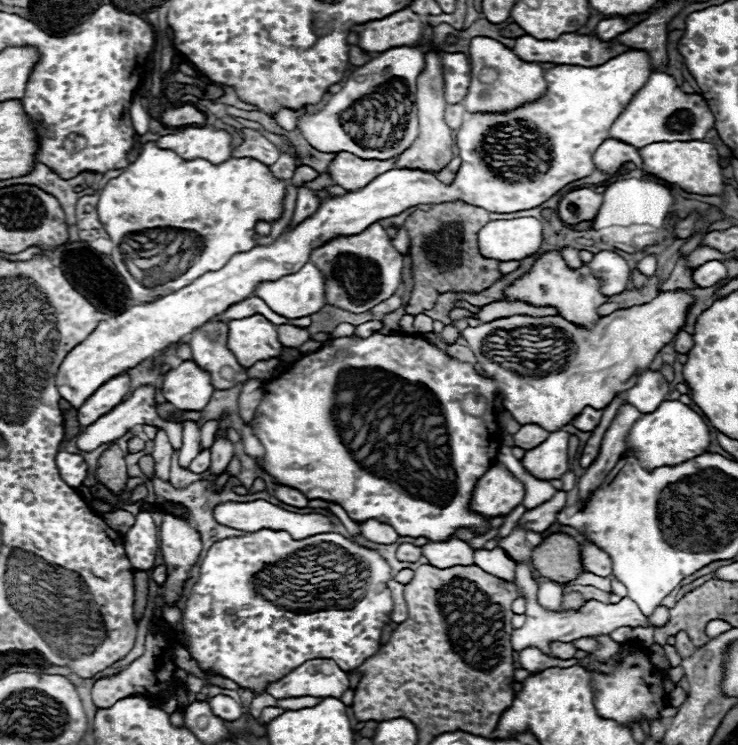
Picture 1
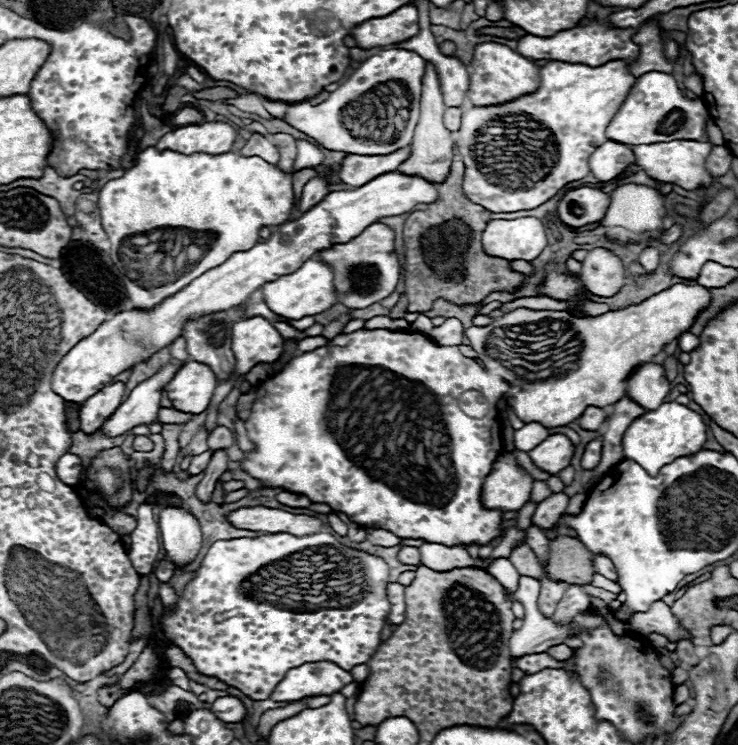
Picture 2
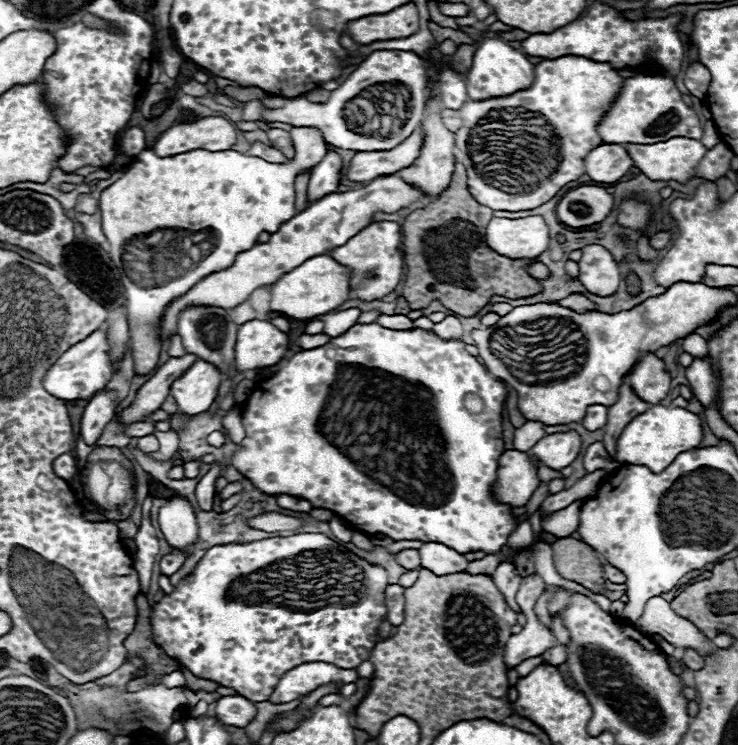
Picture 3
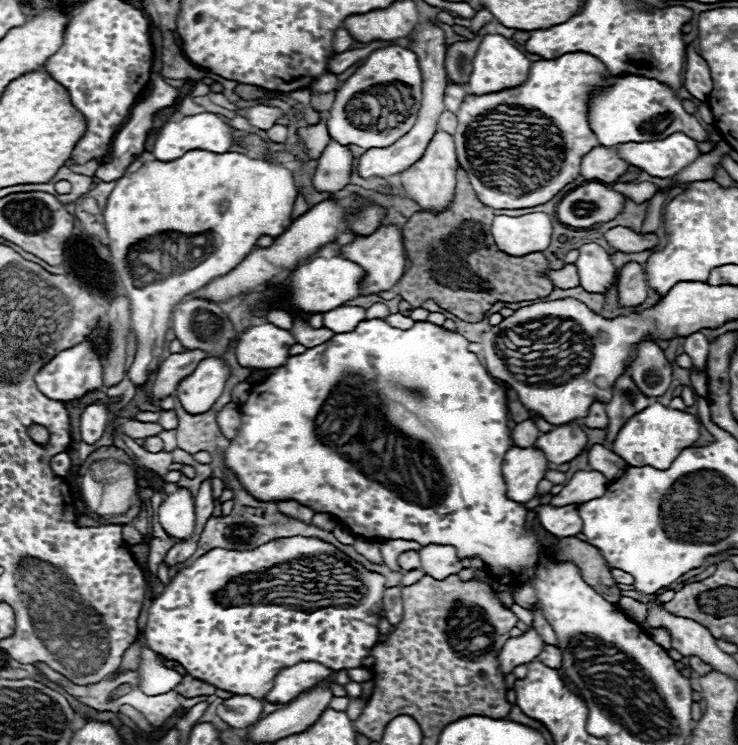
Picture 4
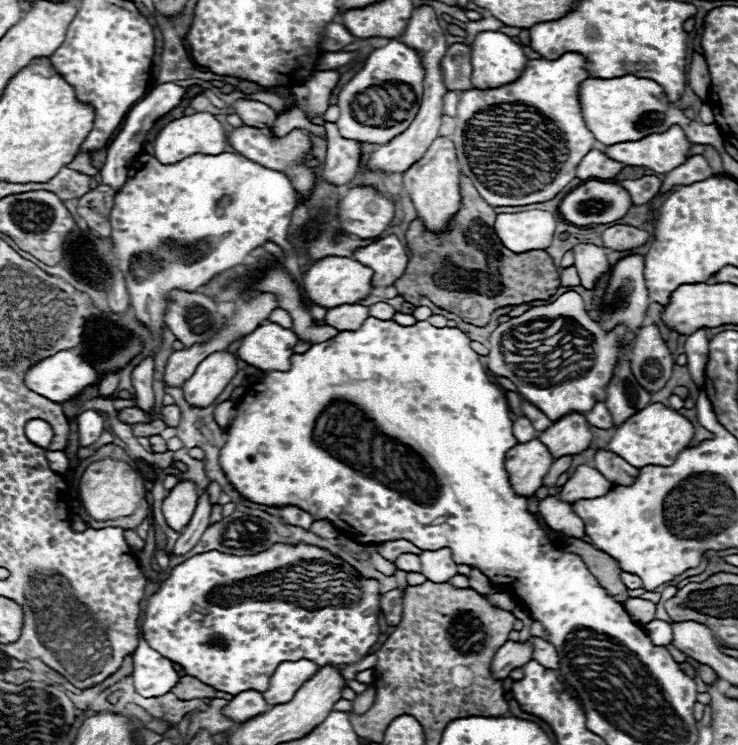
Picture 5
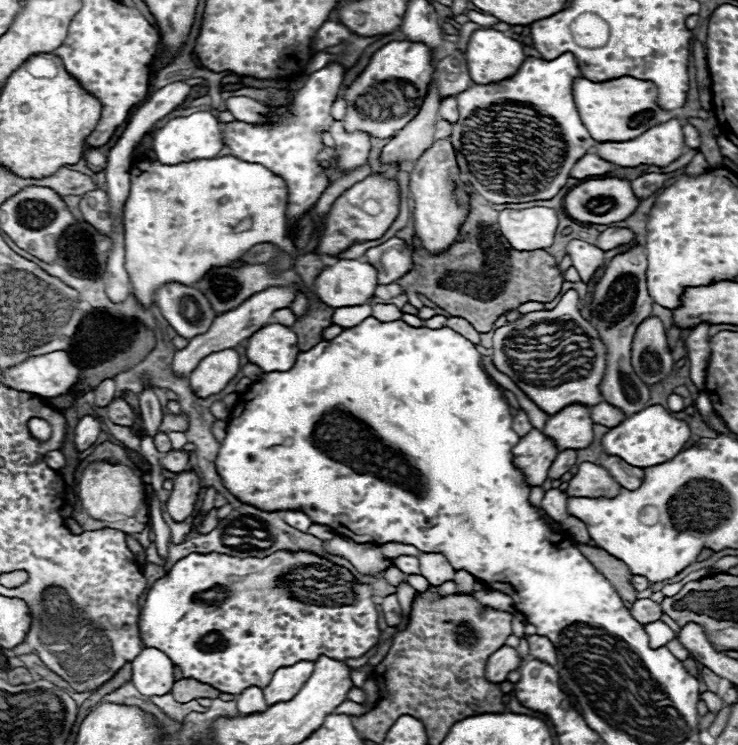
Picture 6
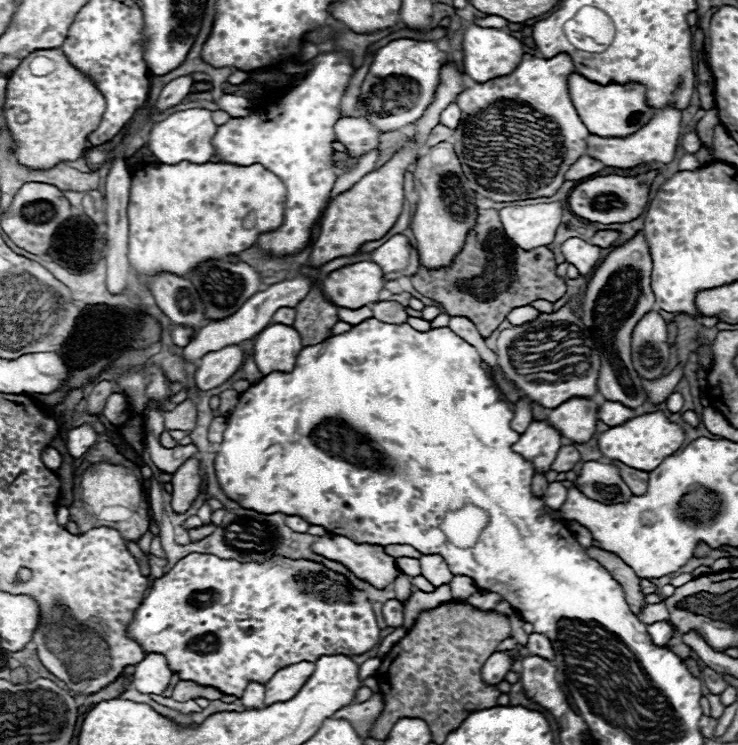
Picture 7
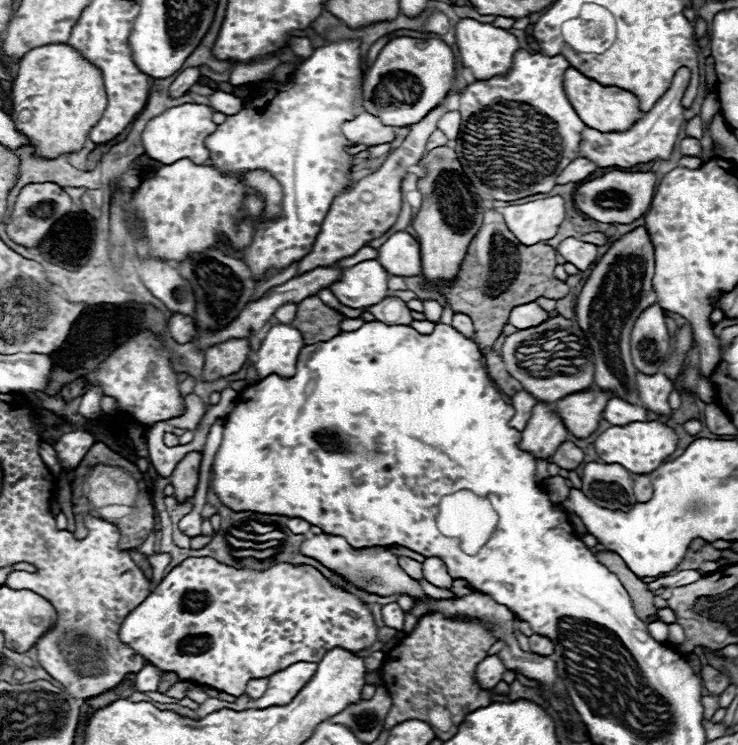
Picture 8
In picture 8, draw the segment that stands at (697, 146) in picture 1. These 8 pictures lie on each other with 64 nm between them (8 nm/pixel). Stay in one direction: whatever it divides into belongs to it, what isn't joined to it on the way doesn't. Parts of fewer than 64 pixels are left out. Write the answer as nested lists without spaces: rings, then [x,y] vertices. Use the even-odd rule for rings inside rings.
[[[678,70],[670,90],[662,96],[662,100],[650,110],[646,112],[646,116],[636,122],[636,126],[632,126],[626,132],[612,132],[612,134],[604,134],[598,130],[592,130],[586,126],[584,130],[584,138],[580,142],[580,152],[584,158],[596,162],[600,168],[608,168],[608,166],[618,166],[618,168],[632,168],[634,164],[640,162],[650,162],[650,160],[670,160],[674,144],[676,144],[676,136],[680,132],[680,126],[684,122],[684,108],[680,104],[682,94],[686,90],[690,82],[690,72]]]

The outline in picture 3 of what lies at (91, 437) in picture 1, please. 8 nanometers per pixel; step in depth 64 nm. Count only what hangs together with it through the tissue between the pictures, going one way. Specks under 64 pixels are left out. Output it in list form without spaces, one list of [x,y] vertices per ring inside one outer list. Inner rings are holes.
[[[186,354],[182,358],[170,358],[168,362],[164,362],[156,370],[156,374],[138,388],[134,402],[120,414],[116,414],[118,422],[122,422],[124,426],[130,426],[134,422],[146,422],[146,418],[156,412],[170,394],[172,382],[180,374],[184,374],[184,370],[188,370],[188,366],[192,366],[196,360],[198,358],[194,354]]]

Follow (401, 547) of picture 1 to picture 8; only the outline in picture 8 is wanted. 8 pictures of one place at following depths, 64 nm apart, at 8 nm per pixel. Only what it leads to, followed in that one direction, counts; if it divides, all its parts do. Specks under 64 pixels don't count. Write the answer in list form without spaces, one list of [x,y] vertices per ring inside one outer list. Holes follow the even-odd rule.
[[[398,558],[398,564],[400,568],[414,580],[420,580],[422,578],[422,564],[416,562],[416,560],[410,560],[410,558]]]

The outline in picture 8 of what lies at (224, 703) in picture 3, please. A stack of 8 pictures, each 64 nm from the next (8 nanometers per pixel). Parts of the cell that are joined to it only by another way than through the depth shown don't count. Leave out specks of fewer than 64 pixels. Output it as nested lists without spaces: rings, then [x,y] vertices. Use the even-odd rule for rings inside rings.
[[[268,678],[250,680],[250,682],[248,682],[248,686],[246,686],[246,696],[248,696],[250,700],[258,700],[258,698],[264,694],[266,686],[268,686]]]

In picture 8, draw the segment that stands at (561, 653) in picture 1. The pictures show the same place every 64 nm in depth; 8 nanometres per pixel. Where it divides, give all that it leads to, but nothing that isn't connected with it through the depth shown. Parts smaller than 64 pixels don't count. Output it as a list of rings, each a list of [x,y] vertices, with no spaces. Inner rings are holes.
[[[532,634],[530,636],[530,652],[540,654],[540,656],[552,656],[554,654],[554,644],[550,638],[540,636],[540,634]]]

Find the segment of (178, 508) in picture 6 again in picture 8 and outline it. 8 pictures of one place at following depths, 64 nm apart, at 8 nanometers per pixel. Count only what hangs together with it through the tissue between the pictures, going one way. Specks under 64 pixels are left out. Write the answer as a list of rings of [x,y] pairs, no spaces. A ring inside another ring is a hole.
[[[190,452],[178,462],[176,470],[172,472],[170,480],[172,480],[172,486],[174,486],[174,498],[176,498],[178,504],[184,504],[184,502],[188,502],[188,498],[194,496],[196,486],[198,486],[200,462],[202,462],[202,454]]]

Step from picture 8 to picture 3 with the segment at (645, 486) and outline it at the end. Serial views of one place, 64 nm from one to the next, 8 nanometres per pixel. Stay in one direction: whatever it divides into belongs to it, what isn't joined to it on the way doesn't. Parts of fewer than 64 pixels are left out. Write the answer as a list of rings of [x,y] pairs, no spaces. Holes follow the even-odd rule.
[[[594,442],[586,448],[586,454],[584,454],[584,468],[588,472],[592,470],[600,470],[604,468],[606,472],[614,472],[616,468],[620,466],[620,462],[612,462],[604,450],[604,444],[602,442]]]

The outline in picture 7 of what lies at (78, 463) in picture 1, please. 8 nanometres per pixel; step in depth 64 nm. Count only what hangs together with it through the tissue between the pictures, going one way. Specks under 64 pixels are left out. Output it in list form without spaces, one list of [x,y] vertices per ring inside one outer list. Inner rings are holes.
[[[48,448],[48,450],[44,450],[44,454],[42,454],[42,462],[50,468],[50,470],[58,470],[60,466],[62,466],[62,454],[58,452],[58,450],[54,450],[54,448]]]

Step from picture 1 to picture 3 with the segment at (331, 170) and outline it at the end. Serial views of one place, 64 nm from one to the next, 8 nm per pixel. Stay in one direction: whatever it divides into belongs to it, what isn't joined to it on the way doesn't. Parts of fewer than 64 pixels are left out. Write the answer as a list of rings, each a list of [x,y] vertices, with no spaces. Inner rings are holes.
[[[418,126],[410,138],[388,152],[356,152],[356,156],[348,164],[346,178],[350,182],[370,182],[372,178],[384,174],[396,174],[400,168],[410,166],[416,160],[416,156],[420,154],[420,146],[422,134]]]

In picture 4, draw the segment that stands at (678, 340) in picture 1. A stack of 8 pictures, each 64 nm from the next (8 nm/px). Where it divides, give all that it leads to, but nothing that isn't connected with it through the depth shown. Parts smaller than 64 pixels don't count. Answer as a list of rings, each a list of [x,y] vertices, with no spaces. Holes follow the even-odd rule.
[[[694,332],[684,340],[684,352],[692,358],[694,368],[704,368],[710,352],[710,342],[704,338],[704,334]]]

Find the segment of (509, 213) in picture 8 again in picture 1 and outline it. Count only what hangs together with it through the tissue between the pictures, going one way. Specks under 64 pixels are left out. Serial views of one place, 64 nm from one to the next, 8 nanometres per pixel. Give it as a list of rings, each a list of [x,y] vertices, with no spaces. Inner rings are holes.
[[[536,218],[490,220],[478,232],[478,250],[486,258],[508,262],[534,254],[542,244],[542,222]]]

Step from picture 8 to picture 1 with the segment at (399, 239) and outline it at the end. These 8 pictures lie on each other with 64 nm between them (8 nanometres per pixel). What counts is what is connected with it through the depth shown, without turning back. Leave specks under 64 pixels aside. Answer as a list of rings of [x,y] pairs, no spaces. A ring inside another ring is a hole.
[[[376,222],[364,232],[338,236],[310,252],[310,262],[324,276],[326,304],[352,314],[368,312],[376,304],[388,300],[402,284],[402,254],[392,246],[386,230]]]

